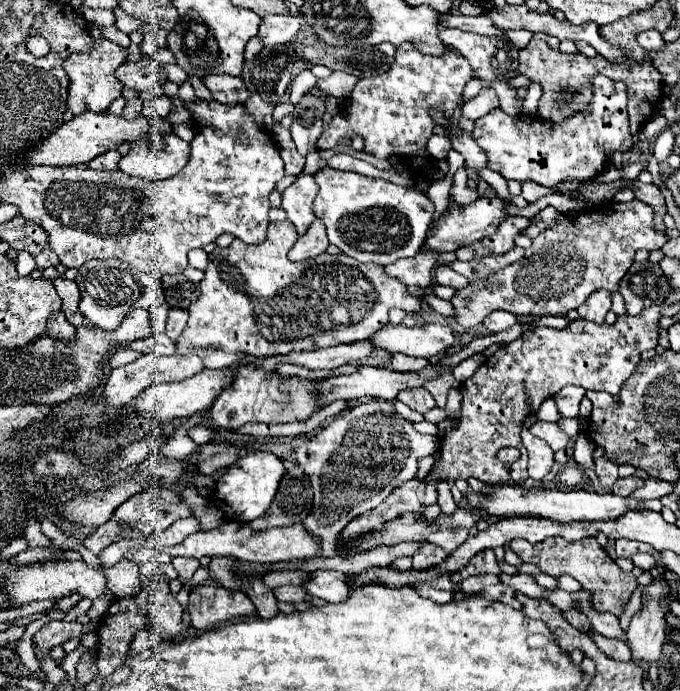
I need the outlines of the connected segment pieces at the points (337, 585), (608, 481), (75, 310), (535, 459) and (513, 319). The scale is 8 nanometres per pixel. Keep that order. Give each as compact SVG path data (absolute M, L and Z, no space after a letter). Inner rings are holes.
M313 571L305 589L309 595L325 599L327 603L343 603L343 599L353 591L353 587L347 585L347 575L339 571Z
M599 457L599 459L595 459L595 473L597 473L601 485L605 487L605 491L609 493L611 487L613 487L613 483L615 483L617 477L619 477L619 475L617 475L617 465L615 465L613 461L605 459L605 457Z
M53 279L55 283L55 289L63 301L63 313L67 317L67 321L75 327L81 327L85 323L85 317L83 313L79 311L79 301L81 301L81 293L79 293L79 287L75 281L69 281L69 279Z
M527 429L521 431L521 439L525 449L529 451L529 477L541 481L553 465L553 449L539 437L531 435Z
M495 311L495 313L491 313L491 315L487 317L487 321L485 321L483 325L485 325L491 333L501 333L501 331L513 327L513 325L519 325L519 319L517 319L517 315L511 315L511 313L507 313L507 311Z

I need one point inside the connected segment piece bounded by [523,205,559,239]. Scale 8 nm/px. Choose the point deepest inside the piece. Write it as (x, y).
(546, 218)

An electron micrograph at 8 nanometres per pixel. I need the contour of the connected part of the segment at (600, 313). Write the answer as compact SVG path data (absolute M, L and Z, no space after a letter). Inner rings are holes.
M595 291L595 295L591 295L587 299L587 303L583 303L583 307L577 309L577 313L581 319L603 325L609 309L611 309L611 293L609 291Z

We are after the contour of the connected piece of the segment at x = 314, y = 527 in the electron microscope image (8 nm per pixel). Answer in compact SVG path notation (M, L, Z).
M369 401L345 411L331 421L321 433L297 449L297 461L309 475L315 499L311 515L303 527L311 535L323 539L321 557L329 559L335 553L335 539L341 529L357 515L377 507L395 487L413 479L417 473L417 459L435 453L439 439L435 435L421 435L413 431L411 423L399 417L391 401Z

